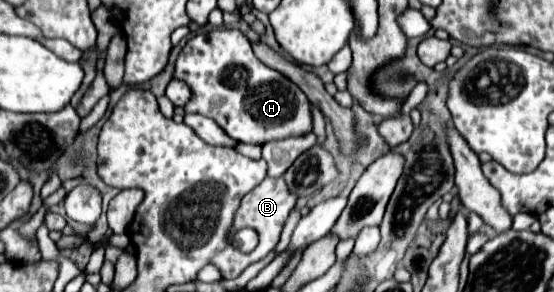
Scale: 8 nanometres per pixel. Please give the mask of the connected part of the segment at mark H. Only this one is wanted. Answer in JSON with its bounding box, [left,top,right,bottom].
[174,29,312,145]

